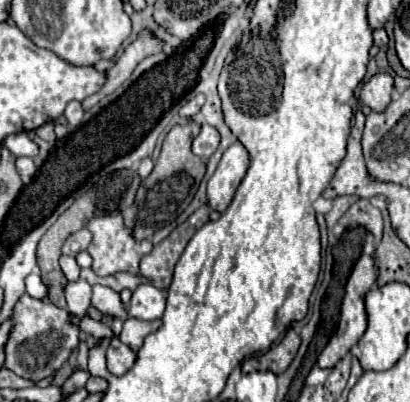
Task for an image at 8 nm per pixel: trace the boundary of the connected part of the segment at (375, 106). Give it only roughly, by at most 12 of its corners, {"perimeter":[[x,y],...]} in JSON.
{"perimeter":[[376,73],[362,89],[360,99],[372,111],[390,103],[394,79]]}

